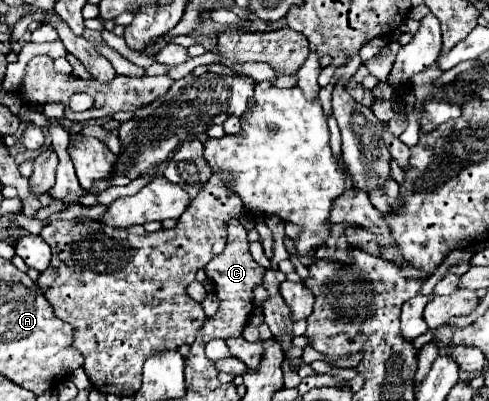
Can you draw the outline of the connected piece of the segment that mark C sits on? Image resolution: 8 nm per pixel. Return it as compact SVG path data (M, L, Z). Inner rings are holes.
M230 219L226 249L204 267L204 273L216 285L214 289L216 289L216 297L220 301L220 309L218 309L216 317L206 319L202 333L242 333L244 325L248 323L248 317L252 315L252 307L254 307L252 291L256 285L262 285L266 269L260 267L252 259L252 255L248 251L248 233L240 225L238 219Z

